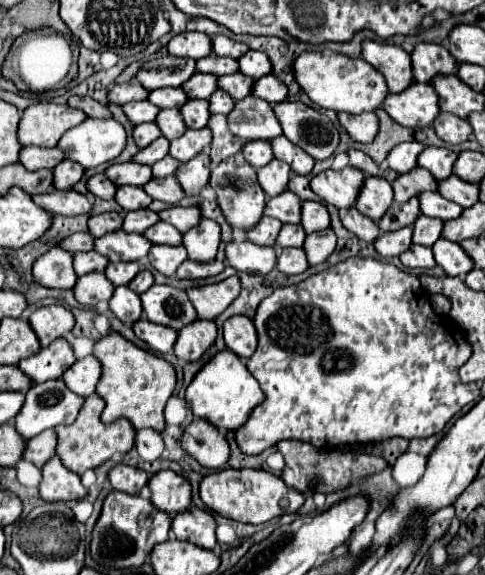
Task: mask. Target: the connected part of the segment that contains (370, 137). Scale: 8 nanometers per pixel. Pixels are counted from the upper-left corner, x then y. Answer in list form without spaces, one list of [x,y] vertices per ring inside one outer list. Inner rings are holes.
[[[338,113],[338,121],[348,131],[348,135],[360,143],[374,141],[378,133],[378,117],[374,113],[364,113],[364,115]]]

